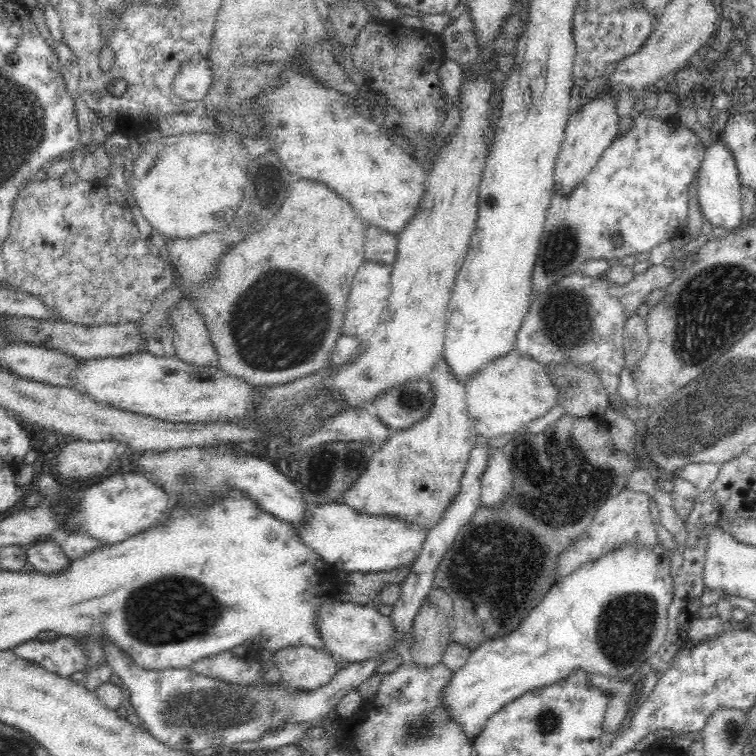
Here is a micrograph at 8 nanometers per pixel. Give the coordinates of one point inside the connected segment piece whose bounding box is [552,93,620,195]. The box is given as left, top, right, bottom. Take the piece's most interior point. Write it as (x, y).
(588, 132)

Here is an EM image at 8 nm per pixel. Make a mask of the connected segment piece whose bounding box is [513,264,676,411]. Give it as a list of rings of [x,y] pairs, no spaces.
[[[651,265],[642,274],[633,277],[625,285],[610,285],[606,279],[588,277],[580,272],[569,274],[555,282],[548,290],[532,298],[529,310],[524,317],[515,338],[515,348],[523,357],[529,357],[541,364],[571,360],[574,364],[587,364],[599,374],[600,380],[609,394],[610,404],[622,411],[623,399],[618,395],[617,388],[623,366],[623,329],[628,316],[636,313],[636,309],[648,297],[648,292],[655,288],[662,289],[676,278],[670,268],[662,265]]]

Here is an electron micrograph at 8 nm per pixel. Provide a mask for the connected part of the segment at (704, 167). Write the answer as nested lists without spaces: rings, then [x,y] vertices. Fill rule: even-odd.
[[[724,142],[711,144],[705,150],[705,157],[700,164],[698,178],[697,197],[700,210],[713,228],[723,226],[728,230],[736,230],[743,225],[742,223],[742,199],[740,199],[740,190],[742,188],[739,182],[738,169],[732,153]]]

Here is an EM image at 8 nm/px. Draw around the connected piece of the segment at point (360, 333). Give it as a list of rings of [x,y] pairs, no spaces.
[[[366,260],[362,263],[353,278],[350,294],[346,302],[346,313],[344,314],[340,336],[354,336],[365,340],[368,334],[378,326],[391,290],[391,270],[392,265]]]

